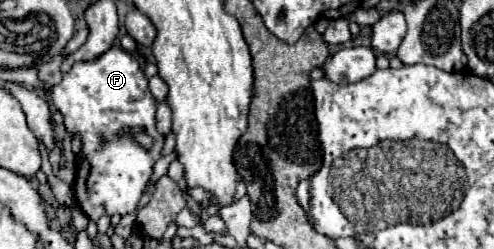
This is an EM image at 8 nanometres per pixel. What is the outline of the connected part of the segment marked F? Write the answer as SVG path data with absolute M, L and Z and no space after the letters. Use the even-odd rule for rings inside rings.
M113 46L93 62L75 62L63 80L51 88L51 100L63 114L65 128L83 140L75 182L75 198L83 212L91 220L99 220L103 214L123 216L133 212L163 148L163 136L155 130L157 102L147 88L137 54ZM135 130L145 130L153 138L149 150L135 140ZM85 188L89 194L87 200Z

